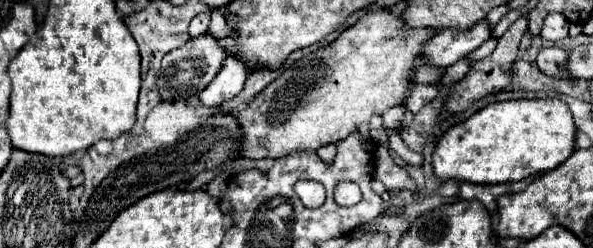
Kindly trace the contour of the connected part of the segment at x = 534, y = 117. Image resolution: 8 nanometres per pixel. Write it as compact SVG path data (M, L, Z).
M560 99L490 103L440 137L432 155L432 169L442 181L456 179L486 185L520 181L564 163L574 151L574 133L568 105Z

